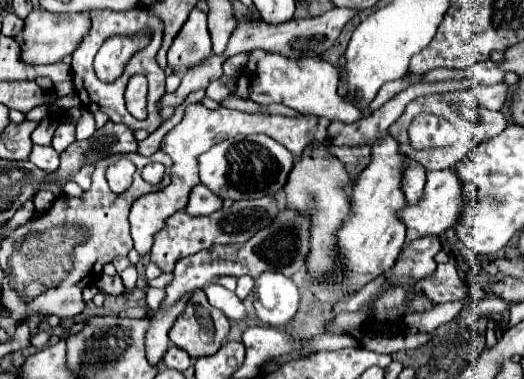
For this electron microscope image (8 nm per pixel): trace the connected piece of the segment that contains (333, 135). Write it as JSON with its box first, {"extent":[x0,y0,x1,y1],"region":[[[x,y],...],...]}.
{"extent":[330,80,476,146],"region":[[[448,80],[444,84],[414,84],[412,88],[406,88],[396,100],[388,100],[382,108],[378,108],[372,116],[362,118],[354,124],[330,124],[330,142],[336,146],[356,146],[370,140],[376,140],[386,134],[386,128],[404,112],[406,104],[418,96],[426,94],[440,94],[440,92],[452,92],[452,90],[468,90],[476,88],[476,80]]]}

